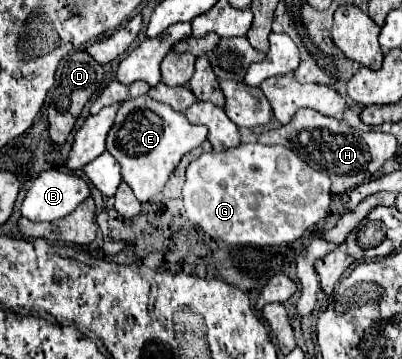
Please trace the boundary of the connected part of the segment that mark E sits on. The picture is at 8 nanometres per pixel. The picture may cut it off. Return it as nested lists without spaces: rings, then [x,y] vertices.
[[[141,95],[121,105],[115,117],[115,125],[107,135],[107,151],[119,161],[123,181],[133,189],[135,197],[145,203],[153,195],[163,191],[181,157],[187,151],[199,147],[205,139],[205,125],[191,125],[183,113],[177,113],[169,105],[153,101],[149,95]]]

